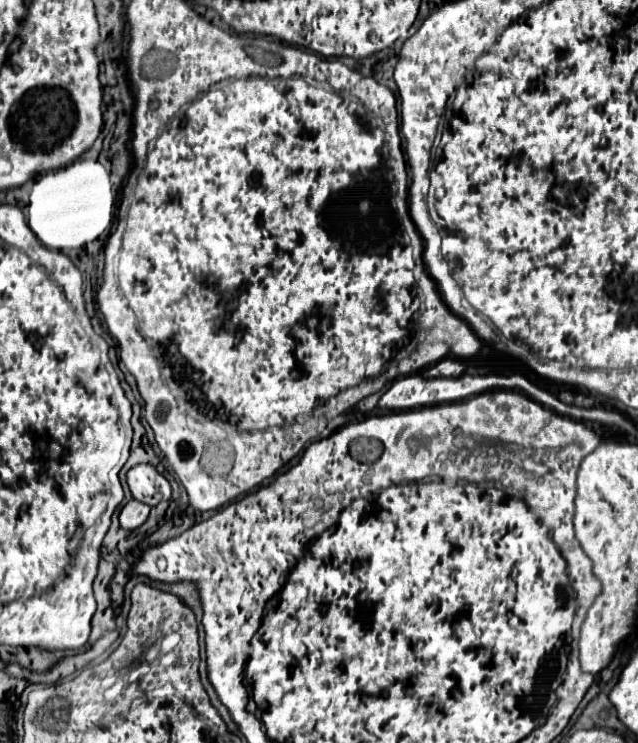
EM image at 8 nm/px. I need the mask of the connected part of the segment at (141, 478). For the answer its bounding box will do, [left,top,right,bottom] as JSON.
[127,463,171,507]

